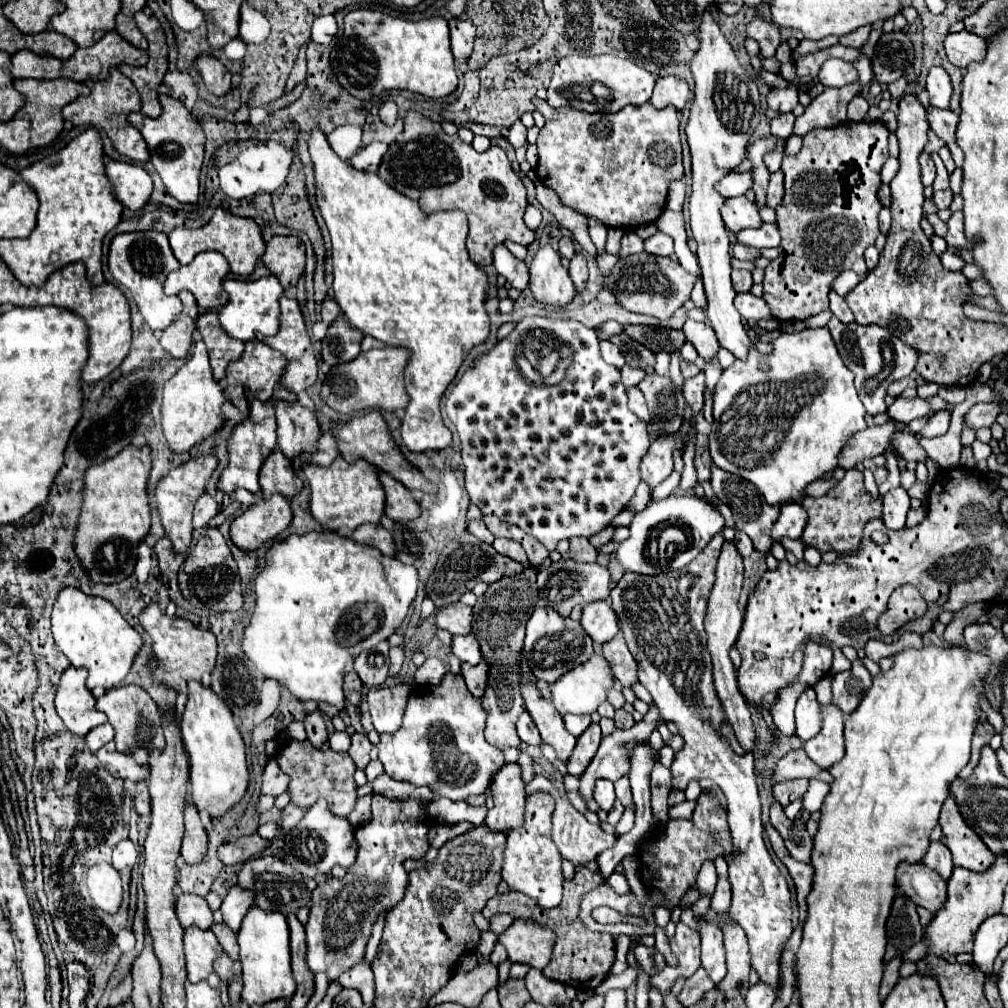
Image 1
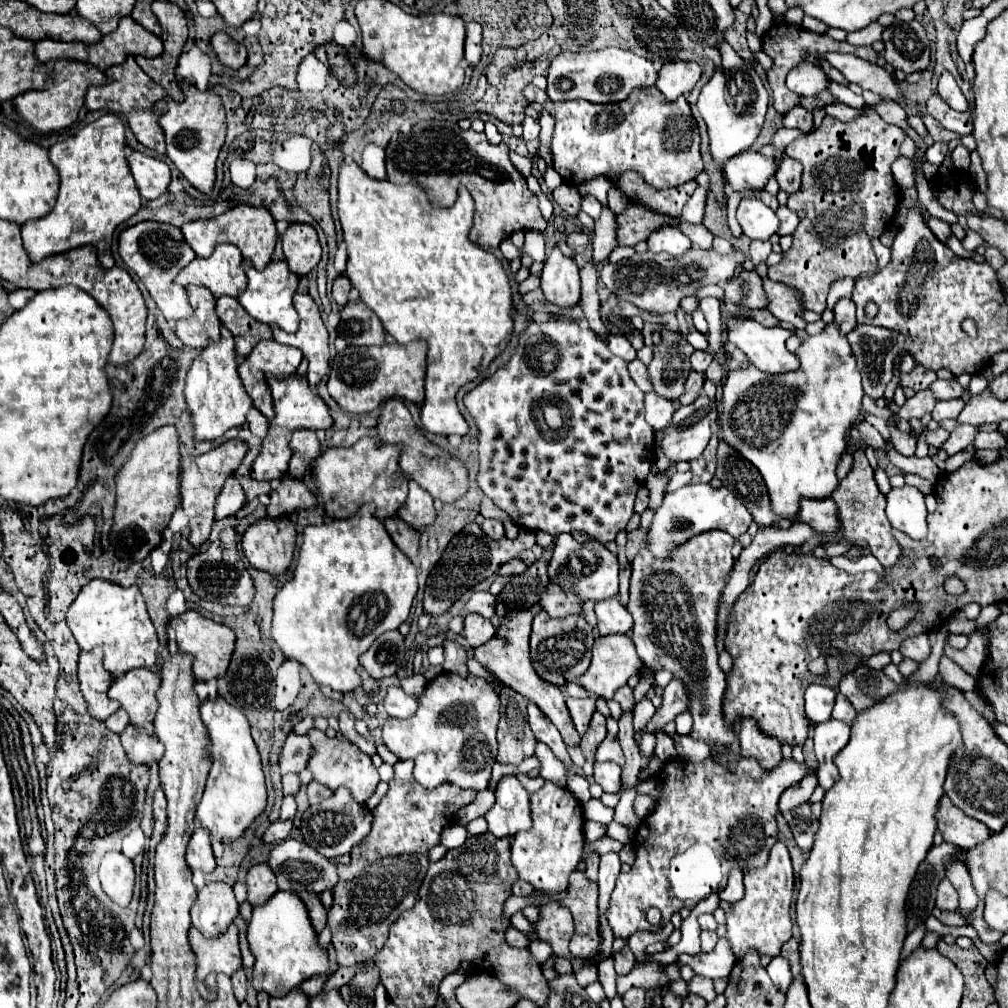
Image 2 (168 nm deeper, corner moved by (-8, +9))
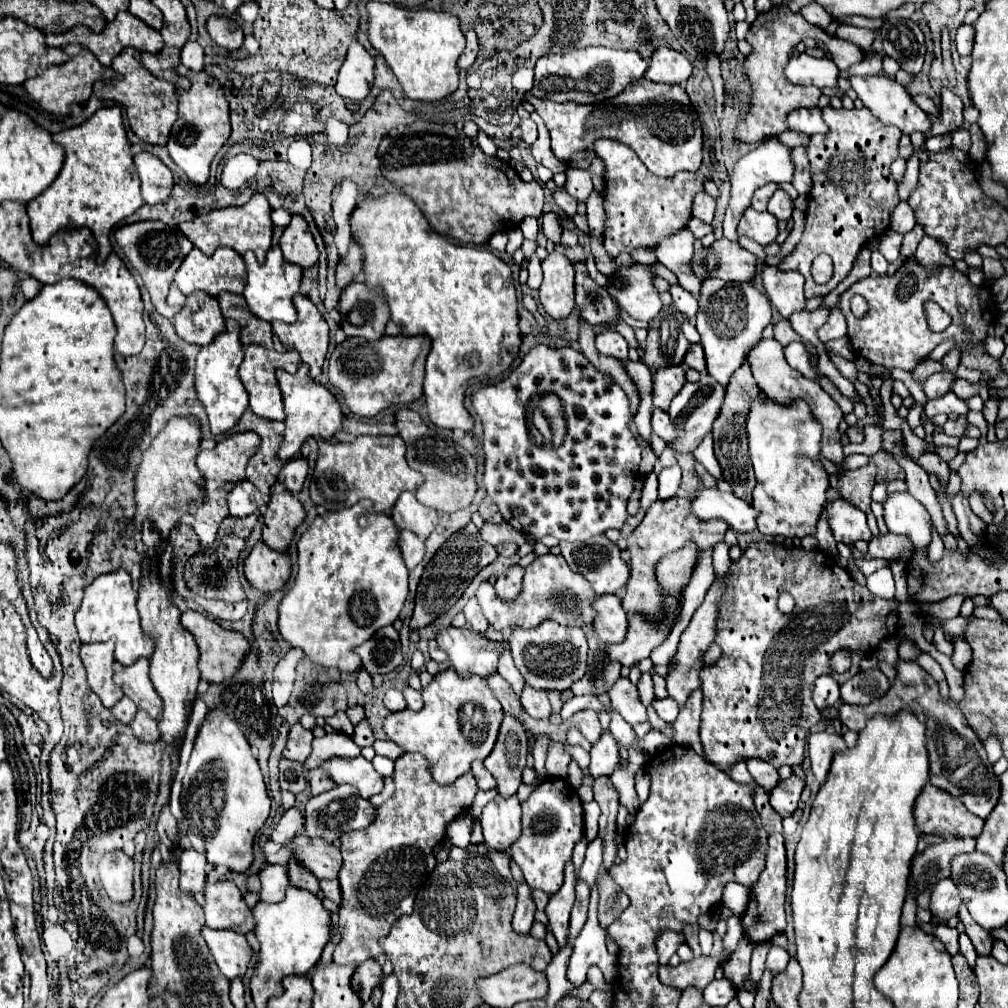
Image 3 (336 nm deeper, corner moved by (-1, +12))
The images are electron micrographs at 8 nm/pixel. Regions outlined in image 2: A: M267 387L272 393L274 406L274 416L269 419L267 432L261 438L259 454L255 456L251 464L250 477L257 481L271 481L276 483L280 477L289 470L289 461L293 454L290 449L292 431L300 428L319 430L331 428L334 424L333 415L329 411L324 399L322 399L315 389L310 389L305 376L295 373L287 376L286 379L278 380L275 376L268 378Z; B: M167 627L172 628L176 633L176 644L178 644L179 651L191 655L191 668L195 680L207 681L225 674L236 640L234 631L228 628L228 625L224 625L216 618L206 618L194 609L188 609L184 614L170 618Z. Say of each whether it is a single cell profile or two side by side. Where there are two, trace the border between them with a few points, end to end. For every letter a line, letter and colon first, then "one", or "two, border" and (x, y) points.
A: one
B: one

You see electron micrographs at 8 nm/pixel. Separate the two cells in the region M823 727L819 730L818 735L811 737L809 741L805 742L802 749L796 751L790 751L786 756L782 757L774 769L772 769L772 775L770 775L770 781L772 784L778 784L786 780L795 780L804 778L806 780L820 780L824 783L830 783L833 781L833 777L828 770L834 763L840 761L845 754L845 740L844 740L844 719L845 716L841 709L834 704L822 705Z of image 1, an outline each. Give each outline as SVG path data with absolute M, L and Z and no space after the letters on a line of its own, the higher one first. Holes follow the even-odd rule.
M834 704L822 705L823 727L818 735L805 742L804 752L820 766L828 770L845 754L844 719L841 709Z
M804 749L790 751L786 756L782 757L770 775L772 784L778 784L786 780L795 780L804 778L806 780L820 780L824 783L833 781L833 777L826 769L821 769L808 755Z

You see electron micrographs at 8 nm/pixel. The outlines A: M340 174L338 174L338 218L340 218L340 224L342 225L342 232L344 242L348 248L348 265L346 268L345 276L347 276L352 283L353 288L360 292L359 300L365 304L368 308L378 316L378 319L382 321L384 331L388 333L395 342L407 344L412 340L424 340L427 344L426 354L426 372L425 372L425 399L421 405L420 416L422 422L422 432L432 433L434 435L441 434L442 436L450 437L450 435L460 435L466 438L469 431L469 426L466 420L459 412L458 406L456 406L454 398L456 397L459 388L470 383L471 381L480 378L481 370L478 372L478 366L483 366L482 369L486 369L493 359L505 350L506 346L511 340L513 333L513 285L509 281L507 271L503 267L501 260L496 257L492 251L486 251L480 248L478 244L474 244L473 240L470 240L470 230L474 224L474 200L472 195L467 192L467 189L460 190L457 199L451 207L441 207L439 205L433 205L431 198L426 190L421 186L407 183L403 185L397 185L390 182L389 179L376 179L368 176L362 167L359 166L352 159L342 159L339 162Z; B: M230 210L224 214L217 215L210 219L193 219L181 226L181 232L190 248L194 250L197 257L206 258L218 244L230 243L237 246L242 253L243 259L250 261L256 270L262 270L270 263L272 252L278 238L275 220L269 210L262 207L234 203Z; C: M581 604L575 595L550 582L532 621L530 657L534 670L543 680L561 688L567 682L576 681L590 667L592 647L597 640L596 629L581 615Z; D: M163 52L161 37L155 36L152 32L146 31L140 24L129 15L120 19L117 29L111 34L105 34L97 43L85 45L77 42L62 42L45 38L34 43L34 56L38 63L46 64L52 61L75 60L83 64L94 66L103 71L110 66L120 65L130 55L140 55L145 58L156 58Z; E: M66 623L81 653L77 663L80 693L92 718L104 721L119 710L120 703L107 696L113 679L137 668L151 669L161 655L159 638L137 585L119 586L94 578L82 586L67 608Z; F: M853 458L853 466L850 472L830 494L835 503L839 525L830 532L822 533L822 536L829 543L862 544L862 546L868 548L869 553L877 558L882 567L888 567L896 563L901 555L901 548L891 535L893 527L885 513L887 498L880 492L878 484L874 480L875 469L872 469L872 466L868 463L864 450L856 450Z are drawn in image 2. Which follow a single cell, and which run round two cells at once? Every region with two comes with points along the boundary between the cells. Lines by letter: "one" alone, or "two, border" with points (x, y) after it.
A: one
B: one
C: two, border (538, 608), (544, 609), (553, 617), (571, 612), (580, 613)
D: one
E: two, border (81, 651), (89, 651), (97, 647), (102, 653), (102, 666), (114, 677)
F: one

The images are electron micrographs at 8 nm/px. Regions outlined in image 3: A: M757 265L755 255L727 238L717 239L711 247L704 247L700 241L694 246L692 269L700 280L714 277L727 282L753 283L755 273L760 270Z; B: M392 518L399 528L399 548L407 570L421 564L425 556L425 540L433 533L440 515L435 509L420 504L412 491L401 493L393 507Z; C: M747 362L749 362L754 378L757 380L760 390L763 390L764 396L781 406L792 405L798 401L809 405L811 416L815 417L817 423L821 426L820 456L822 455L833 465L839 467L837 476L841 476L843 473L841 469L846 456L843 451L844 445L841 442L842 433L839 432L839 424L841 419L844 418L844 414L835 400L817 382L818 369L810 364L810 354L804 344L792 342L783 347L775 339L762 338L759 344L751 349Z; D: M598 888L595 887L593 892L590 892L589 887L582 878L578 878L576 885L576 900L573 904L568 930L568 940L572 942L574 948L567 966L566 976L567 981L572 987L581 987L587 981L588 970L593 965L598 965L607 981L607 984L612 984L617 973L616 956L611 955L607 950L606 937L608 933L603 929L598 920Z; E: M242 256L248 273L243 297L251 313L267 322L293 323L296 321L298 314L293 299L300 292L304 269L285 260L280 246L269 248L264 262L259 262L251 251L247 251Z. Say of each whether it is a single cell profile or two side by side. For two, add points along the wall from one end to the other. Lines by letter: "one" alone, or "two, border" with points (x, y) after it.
A: one
B: two, border (399, 530), (406, 529), (424, 540)
C: two, border (784, 347), (783, 353), (786, 362), (792, 368), (816, 380)
D: two, border (590, 892), (587, 918), (577, 936), (571, 941)
E: one

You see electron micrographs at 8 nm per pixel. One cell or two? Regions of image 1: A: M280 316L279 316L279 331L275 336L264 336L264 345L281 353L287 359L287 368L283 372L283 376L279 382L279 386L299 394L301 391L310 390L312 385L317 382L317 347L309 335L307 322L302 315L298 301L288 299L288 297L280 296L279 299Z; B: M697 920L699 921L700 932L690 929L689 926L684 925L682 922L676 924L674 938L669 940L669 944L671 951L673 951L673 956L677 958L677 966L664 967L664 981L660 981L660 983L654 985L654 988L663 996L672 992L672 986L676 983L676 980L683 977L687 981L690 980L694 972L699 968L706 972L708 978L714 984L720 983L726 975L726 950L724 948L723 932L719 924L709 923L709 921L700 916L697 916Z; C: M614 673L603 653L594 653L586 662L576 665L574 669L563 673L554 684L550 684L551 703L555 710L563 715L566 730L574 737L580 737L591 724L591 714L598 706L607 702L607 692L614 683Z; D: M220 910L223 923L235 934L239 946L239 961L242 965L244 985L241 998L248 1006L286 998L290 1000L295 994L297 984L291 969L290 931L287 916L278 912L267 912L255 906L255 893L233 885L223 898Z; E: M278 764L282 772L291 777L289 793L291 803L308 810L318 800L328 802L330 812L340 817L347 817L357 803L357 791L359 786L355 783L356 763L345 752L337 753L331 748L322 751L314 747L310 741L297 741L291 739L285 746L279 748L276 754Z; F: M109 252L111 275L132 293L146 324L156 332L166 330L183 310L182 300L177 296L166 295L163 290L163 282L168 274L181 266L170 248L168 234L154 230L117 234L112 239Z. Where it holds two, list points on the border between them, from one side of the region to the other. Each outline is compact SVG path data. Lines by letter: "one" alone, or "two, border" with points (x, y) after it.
A: one
B: two, border (699, 932), (700, 950), (701, 967)
C: two, border (590, 715), (567, 712), (563, 716)
D: two, border (254, 906), (243, 917), (237, 933)
E: one
F: one

